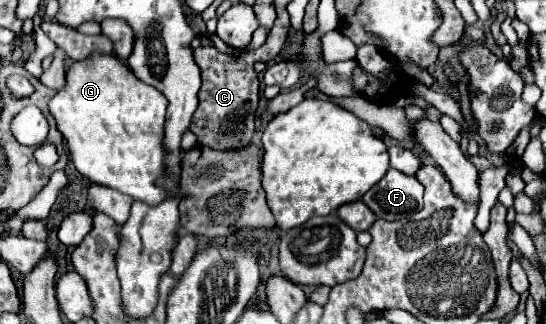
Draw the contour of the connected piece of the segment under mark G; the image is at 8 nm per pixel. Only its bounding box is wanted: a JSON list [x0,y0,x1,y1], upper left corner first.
[48,50,166,204]

